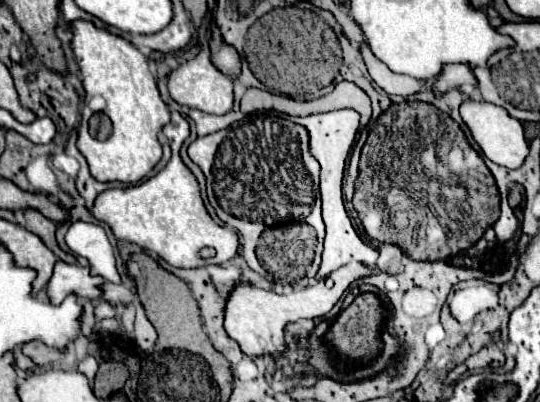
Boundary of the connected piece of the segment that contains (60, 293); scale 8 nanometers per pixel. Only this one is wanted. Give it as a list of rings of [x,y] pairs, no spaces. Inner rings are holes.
[[[58,261],[46,291],[52,303],[62,303],[72,293],[80,297],[88,297],[88,299],[98,299],[102,297],[102,289],[100,289],[102,283],[104,279],[92,277],[88,267],[68,265],[64,261]]]

